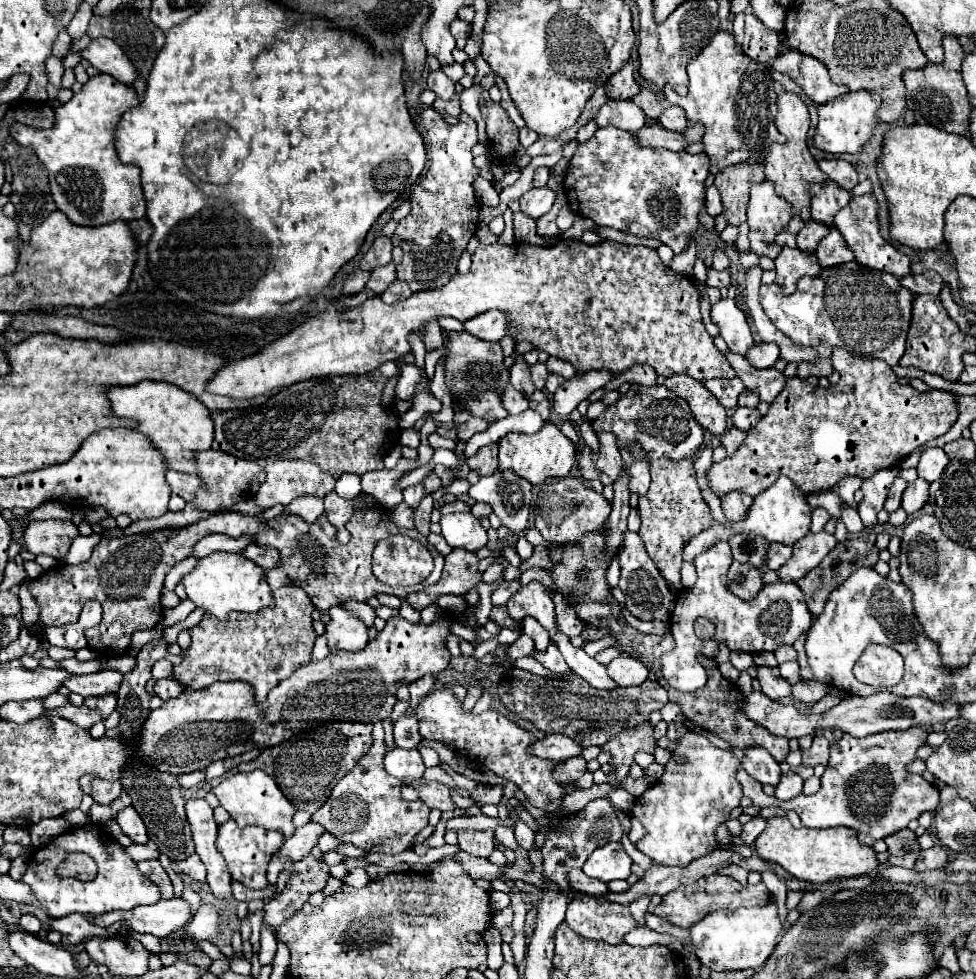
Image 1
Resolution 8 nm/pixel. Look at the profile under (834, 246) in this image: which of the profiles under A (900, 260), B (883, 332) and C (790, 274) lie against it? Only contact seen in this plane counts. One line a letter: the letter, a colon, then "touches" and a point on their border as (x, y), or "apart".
A: touches (846, 243)
B: touches (839, 264)
C: touches (818, 262)

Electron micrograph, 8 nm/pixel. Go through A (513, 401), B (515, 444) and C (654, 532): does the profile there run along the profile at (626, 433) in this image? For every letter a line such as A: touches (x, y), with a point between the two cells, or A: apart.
A: apart
B: apart
C: touches (655, 460)

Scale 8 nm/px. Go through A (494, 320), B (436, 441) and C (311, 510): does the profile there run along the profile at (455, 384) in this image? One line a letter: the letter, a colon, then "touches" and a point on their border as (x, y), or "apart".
A: touches (480, 337)
B: apart
C: apart

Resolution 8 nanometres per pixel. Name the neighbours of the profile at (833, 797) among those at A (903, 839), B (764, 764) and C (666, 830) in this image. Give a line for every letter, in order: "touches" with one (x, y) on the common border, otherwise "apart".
A: touches (895, 832)
B: touches (751, 775)
C: touches (739, 781)

